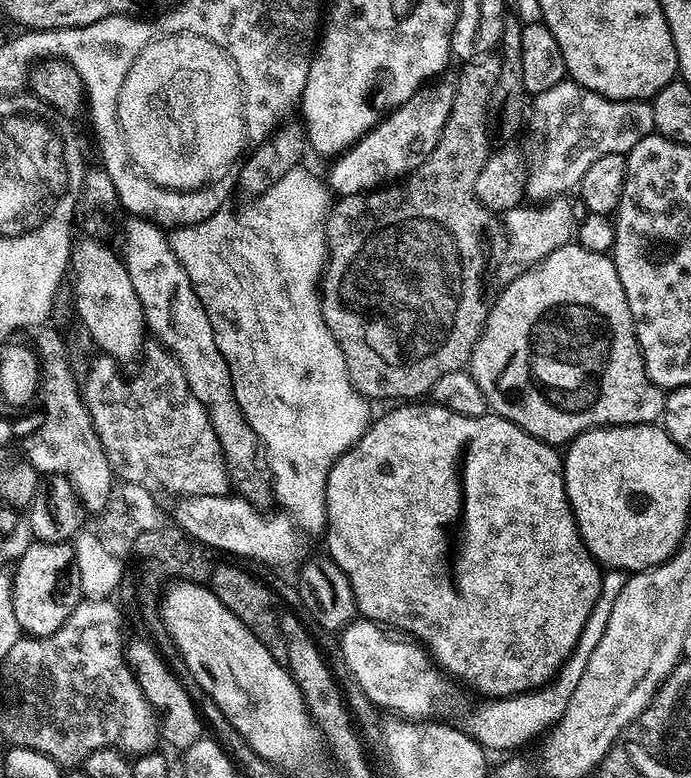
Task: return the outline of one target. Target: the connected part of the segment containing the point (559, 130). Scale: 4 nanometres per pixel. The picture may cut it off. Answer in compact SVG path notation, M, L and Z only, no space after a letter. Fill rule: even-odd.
M566 78L558 86L550 86L542 94L534 98L536 104L536 116L544 127L544 157L537 162L536 168L529 173L527 199L532 202L551 200L554 196L568 194L579 185L582 174L590 170L590 165L602 154L618 154L627 152L642 138L653 135L654 114L651 103L643 100L607 100L596 92L586 90L582 85L571 78Z

